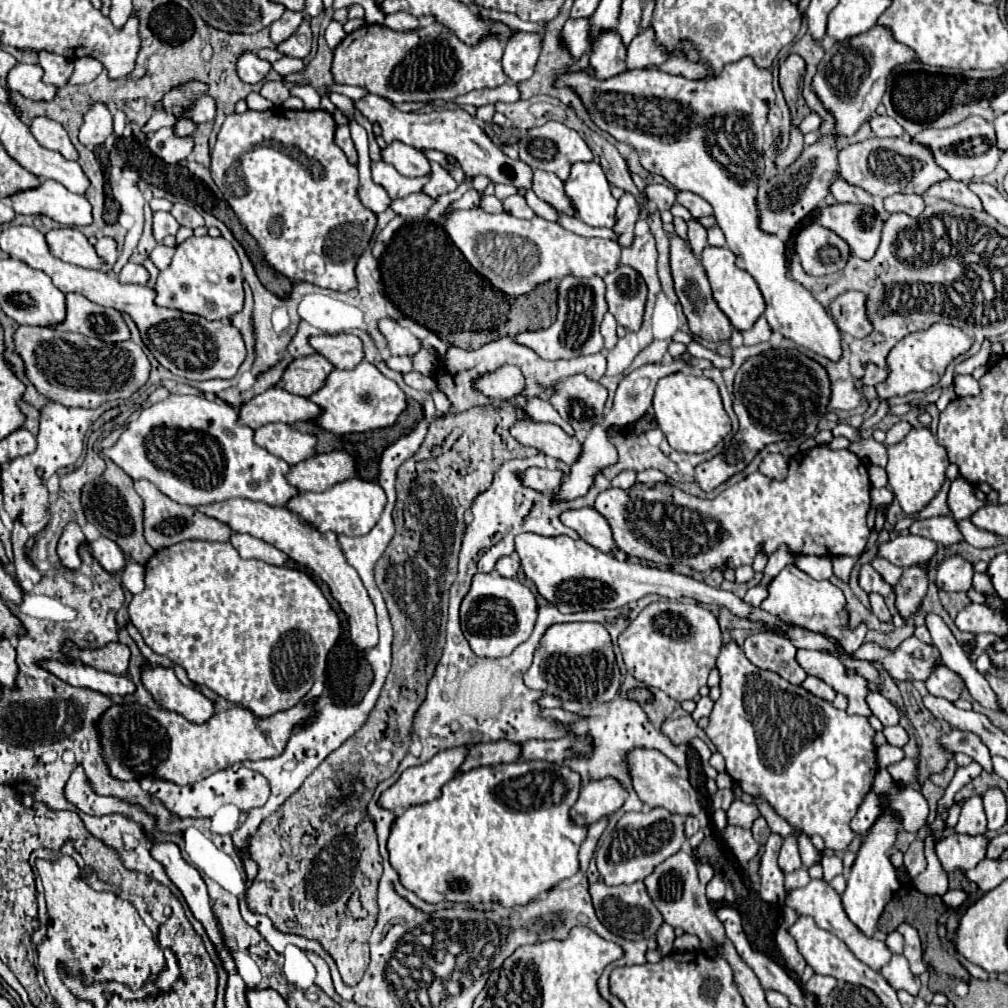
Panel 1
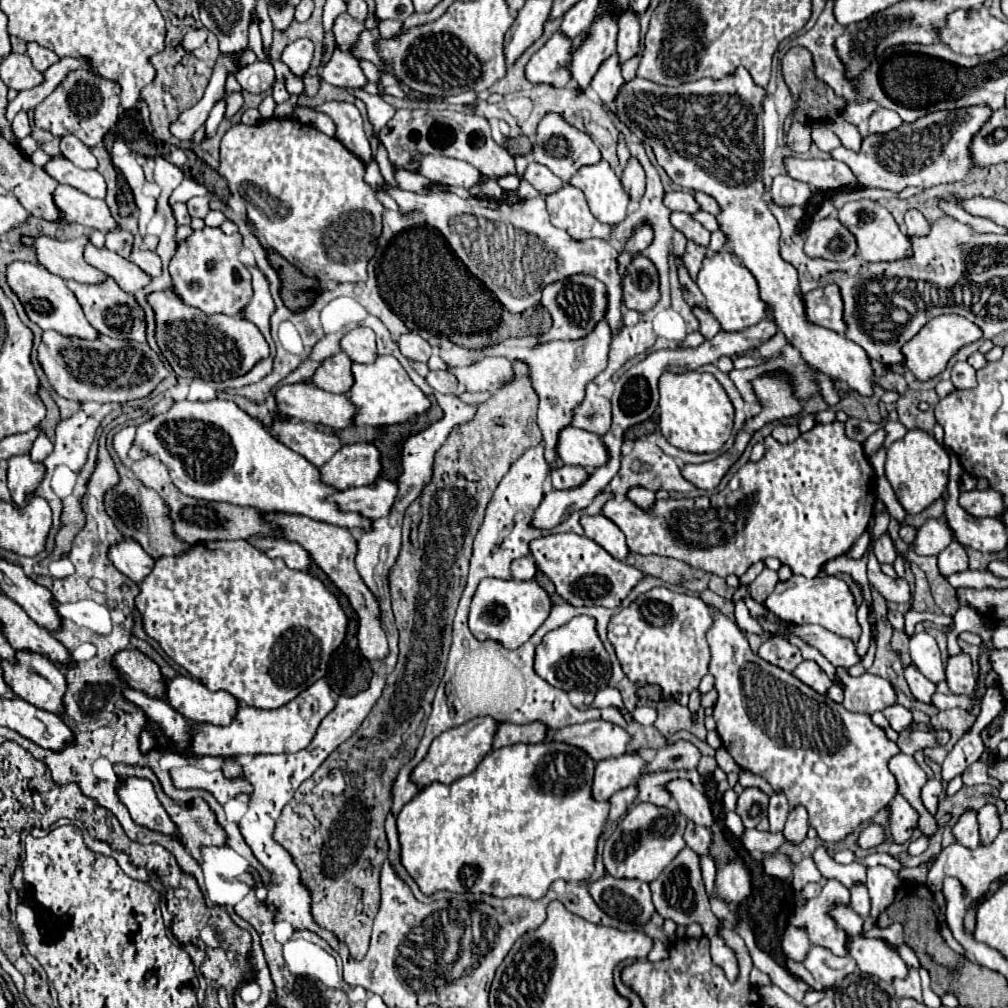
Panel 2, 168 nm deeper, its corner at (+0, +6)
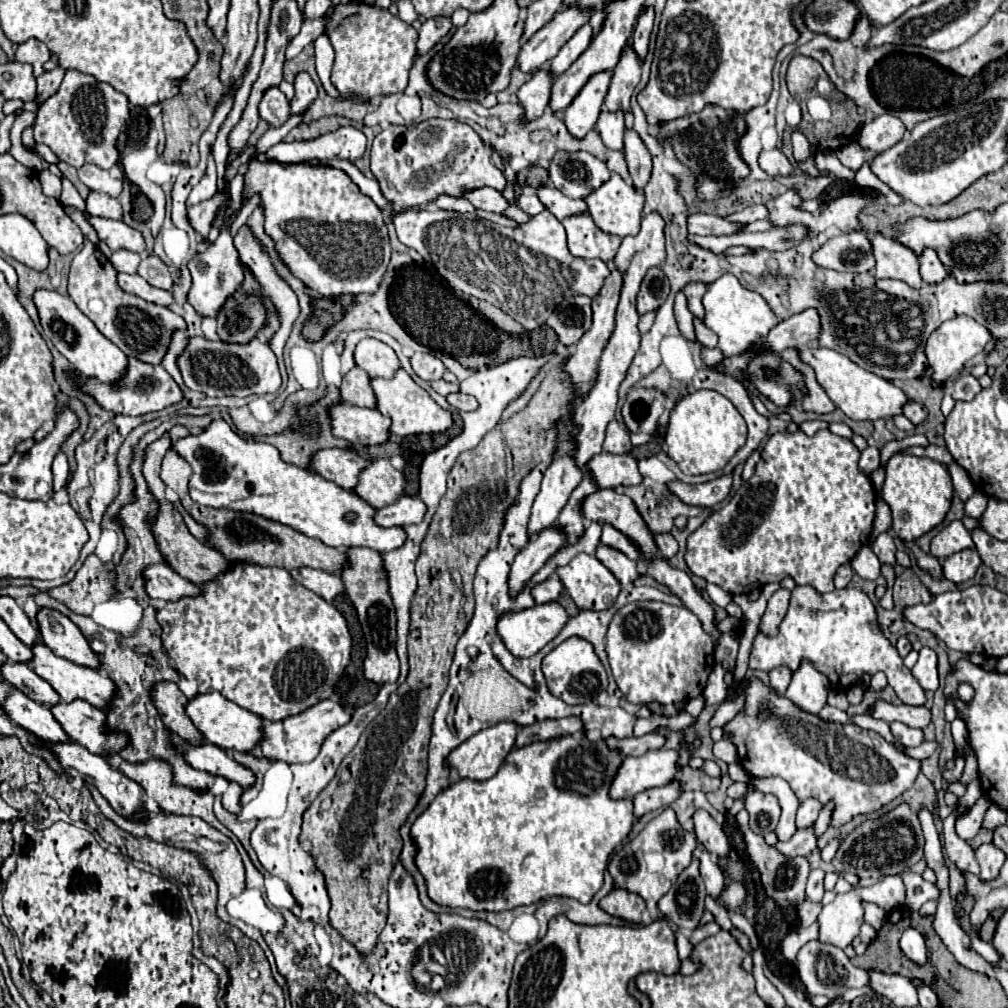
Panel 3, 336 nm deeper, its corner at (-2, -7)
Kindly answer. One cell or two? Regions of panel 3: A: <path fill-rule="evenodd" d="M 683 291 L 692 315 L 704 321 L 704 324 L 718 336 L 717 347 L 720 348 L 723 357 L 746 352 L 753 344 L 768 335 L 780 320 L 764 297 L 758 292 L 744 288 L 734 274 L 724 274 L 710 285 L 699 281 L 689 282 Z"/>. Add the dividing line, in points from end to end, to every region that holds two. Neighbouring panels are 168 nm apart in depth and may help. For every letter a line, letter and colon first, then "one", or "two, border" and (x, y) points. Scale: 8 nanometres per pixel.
A: two, border (708, 285), (701, 300), (704, 310), (703, 320)

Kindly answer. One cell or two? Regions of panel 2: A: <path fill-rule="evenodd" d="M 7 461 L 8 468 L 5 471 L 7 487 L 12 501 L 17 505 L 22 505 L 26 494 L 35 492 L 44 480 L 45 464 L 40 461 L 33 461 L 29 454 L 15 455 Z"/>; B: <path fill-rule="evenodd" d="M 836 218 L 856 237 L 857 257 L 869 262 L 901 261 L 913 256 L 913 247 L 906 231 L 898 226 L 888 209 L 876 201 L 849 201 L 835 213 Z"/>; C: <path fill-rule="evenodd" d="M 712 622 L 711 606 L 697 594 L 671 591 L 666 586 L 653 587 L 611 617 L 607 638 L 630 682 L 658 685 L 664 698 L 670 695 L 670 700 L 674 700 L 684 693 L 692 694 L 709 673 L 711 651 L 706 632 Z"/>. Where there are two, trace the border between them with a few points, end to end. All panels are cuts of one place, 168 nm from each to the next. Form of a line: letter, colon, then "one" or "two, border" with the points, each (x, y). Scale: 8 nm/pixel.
A: one
B: one
C: one

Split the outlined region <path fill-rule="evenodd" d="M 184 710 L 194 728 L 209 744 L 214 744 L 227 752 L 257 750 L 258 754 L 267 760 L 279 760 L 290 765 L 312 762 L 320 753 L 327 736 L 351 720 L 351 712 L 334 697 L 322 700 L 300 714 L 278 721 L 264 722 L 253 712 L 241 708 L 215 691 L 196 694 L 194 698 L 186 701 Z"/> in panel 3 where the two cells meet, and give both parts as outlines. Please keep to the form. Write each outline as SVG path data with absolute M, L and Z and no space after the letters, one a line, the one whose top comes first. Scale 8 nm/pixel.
M209 692L205 694L196 694L194 698L186 701L184 706L186 716L192 721L192 725L205 741L214 744L227 752L256 751L259 741L262 741L263 719L259 718L253 712L245 710L227 700L220 692Z
M336 698L322 700L304 712L289 716L285 720L265 721L262 725L262 741L259 741L257 752L267 760L279 760L290 765L312 762L320 753L322 743L327 736L350 720L351 712L346 710Z

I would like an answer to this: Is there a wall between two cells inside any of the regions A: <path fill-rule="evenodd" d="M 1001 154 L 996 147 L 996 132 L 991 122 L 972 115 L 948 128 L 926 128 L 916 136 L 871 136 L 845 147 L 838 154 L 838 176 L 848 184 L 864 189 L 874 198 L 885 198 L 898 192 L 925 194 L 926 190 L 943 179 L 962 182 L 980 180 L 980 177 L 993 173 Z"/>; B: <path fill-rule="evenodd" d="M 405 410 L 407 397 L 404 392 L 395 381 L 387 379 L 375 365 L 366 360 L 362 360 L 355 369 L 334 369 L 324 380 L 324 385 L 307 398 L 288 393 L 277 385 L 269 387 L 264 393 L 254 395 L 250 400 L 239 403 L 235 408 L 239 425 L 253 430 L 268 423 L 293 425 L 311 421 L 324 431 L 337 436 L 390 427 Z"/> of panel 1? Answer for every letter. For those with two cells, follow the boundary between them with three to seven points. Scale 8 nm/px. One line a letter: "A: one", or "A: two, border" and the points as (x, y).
A: two, border (911, 136), (909, 138), (911, 141), (915, 141), (927, 148), (933, 160), (948, 177)
B: two, border (306, 398), (315, 403), (319, 409), (311, 420)

